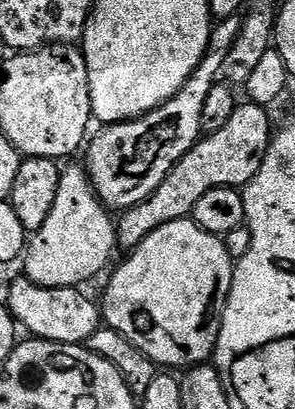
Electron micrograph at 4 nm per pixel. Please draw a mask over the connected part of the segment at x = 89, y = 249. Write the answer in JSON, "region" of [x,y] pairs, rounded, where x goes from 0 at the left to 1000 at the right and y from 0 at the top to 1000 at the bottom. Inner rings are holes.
{"region":[[[288,406],[220,411],[163,540],[98,577],[81,626],[85,680],[139,702],[258,704],[325,680],[359,650],[376,650],[373,631],[400,604],[400,557],[369,523],[376,518],[319,474]]]}

